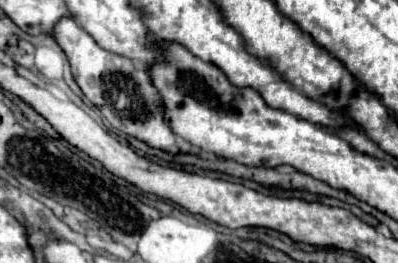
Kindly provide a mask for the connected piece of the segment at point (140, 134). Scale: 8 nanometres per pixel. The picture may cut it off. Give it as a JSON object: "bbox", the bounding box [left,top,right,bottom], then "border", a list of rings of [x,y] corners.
{"bbox":[53,18,183,154],"border":[[[73,18],[59,20],[59,24],[55,26],[55,32],[53,32],[53,38],[67,54],[77,86],[95,104],[95,108],[111,124],[111,128],[115,128],[127,136],[133,136],[133,138],[149,144],[151,148],[165,150],[169,154],[183,152],[177,146],[177,140],[175,140],[175,134],[171,132],[169,120],[165,118],[163,102],[161,102],[157,88],[151,82],[151,74],[143,64],[103,50]]]}

